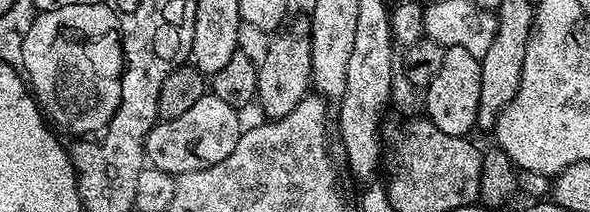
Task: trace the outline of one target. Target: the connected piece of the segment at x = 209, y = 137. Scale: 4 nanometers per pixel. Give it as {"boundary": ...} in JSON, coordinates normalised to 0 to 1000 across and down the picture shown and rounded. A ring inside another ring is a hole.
{"boundary":[[[351,434],[344,462],[332,472],[332,491],[325,491],[325,509],[319,509],[319,528],[312,528],[312,547],[298,547],[298,566],[290,575],[269,566],[261,580],[247,646],[247,764],[259,797],[276,802],[278,816],[297,830],[373,774],[373,755],[380,755],[380,736],[386,736],[393,698],[400,698],[410,637],[414,580],[403,561],[403,538],[405,524],[393,491],[380,491],[380,472],[373,472],[359,434]]]}

